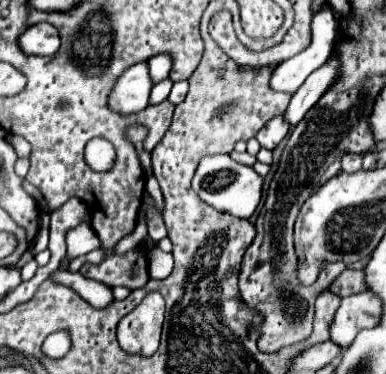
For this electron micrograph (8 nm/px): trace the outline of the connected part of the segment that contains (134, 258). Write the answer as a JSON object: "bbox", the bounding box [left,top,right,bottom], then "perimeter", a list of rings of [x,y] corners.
{"bbox":[79,248,149,290],"perimeter":[[[141,248],[127,252],[127,256],[109,256],[99,266],[85,264],[79,270],[85,278],[103,282],[105,286],[125,286],[130,290],[143,288],[149,282],[147,270],[147,252]]]}

